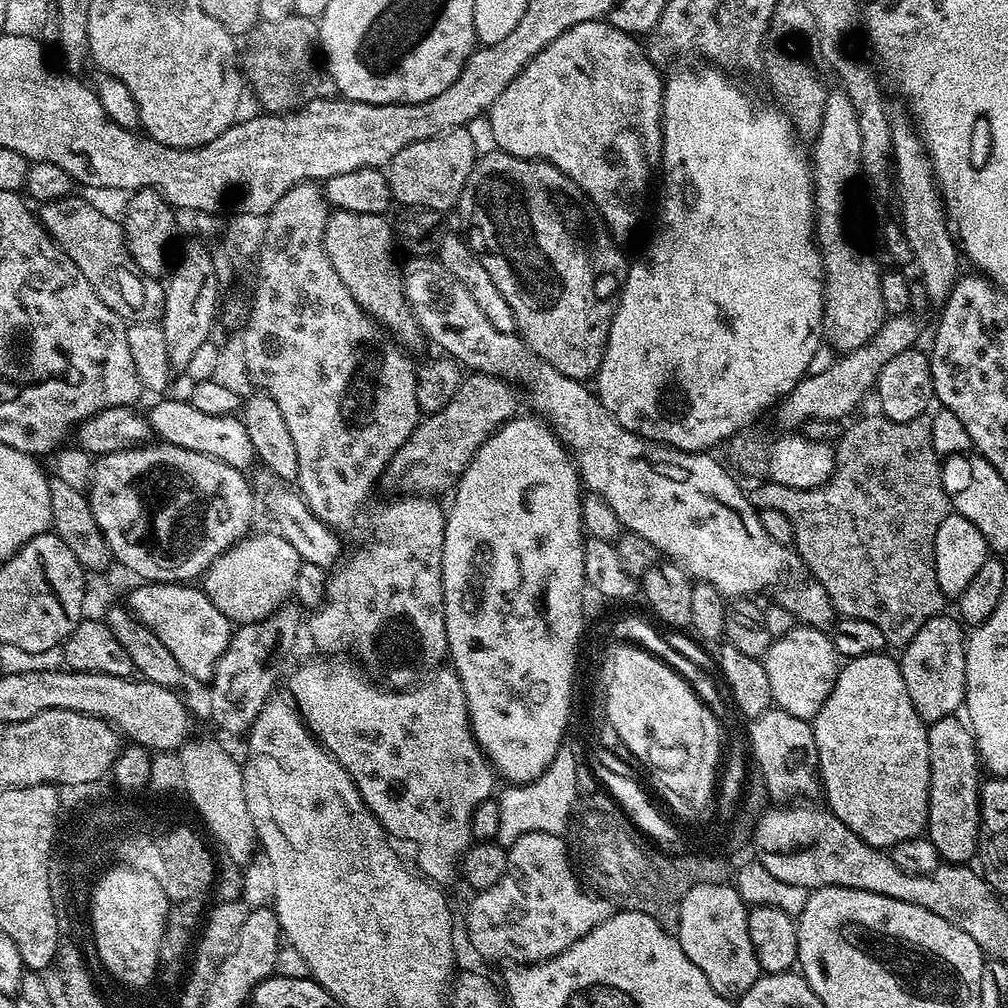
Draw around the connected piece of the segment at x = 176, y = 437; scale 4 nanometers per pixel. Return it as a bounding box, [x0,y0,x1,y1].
[146,398,256,470]

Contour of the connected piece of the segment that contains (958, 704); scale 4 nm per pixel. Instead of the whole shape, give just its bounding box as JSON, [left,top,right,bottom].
[898,614,966,724]

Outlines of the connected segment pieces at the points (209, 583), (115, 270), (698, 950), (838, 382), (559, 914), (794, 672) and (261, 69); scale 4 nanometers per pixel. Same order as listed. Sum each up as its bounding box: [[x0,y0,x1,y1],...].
[[202,531,302,625],[38,195,165,323],[674,882,762,998],[778,314,920,429],[464,832,614,966],[762,626,842,722],[246,14,337,115]]

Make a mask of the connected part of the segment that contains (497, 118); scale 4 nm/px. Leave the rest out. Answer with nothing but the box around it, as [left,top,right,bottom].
[486,19,665,242]

